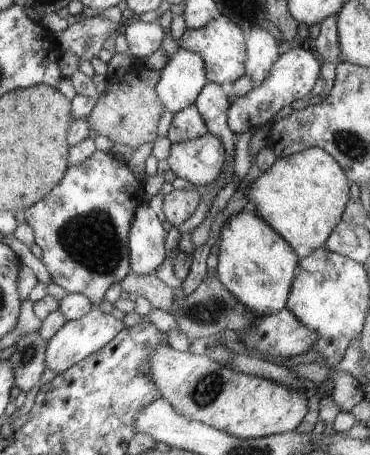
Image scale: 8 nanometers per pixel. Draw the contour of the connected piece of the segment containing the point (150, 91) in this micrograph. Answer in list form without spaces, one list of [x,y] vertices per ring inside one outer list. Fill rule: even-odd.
[[[137,60],[131,65],[128,71],[122,74],[107,73],[107,85],[104,94],[98,95],[95,100],[96,105],[94,109],[87,115],[88,123],[91,129],[94,129],[98,135],[106,135],[110,141],[114,143],[121,143],[132,147],[136,150],[140,145],[150,141],[157,140],[157,129],[159,126],[159,119],[166,111],[165,105],[160,101],[156,91],[156,84],[158,83],[160,72],[158,70],[151,70],[144,64],[144,60]]]

